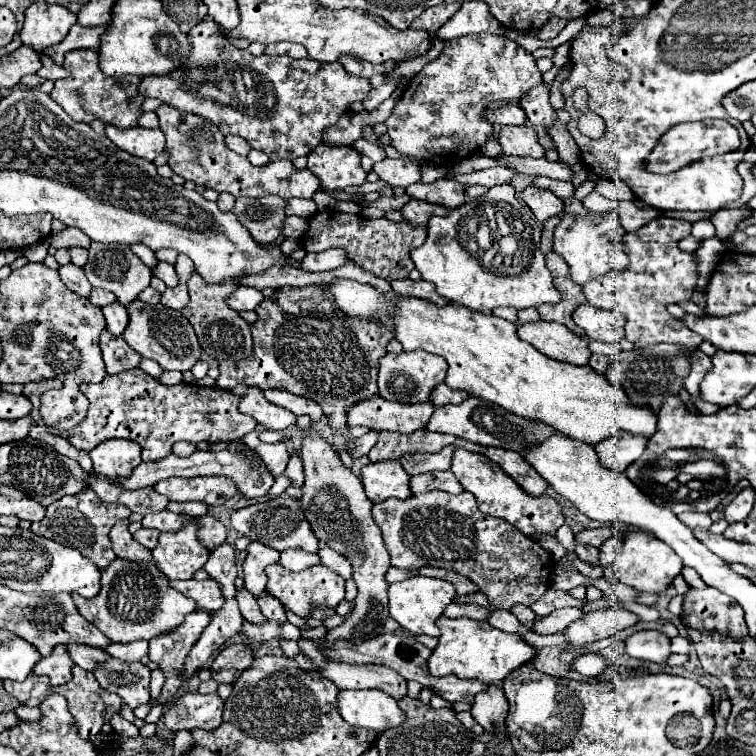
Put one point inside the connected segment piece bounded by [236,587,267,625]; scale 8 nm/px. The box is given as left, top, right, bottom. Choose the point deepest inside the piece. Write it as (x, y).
(247, 603)

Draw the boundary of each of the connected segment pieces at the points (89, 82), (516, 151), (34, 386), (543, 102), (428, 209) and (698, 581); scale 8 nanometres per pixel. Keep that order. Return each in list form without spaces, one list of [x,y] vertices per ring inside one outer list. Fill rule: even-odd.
[[[76,49],[76,51],[68,53],[64,59],[64,69],[70,71],[70,77],[56,81],[50,97],[74,121],[92,123],[94,119],[100,119],[100,121],[116,125],[120,129],[130,129],[130,127],[138,125],[138,119],[144,113],[142,103],[146,99],[138,91],[138,85],[142,81],[140,77],[136,77],[136,75],[126,75],[126,77],[104,75],[98,65],[98,53],[94,49]]]
[[[504,125],[498,133],[504,155],[514,157],[544,157],[544,147],[538,143],[538,135],[528,125]]]
[[[48,379],[48,381],[30,381],[24,385],[24,395],[32,401],[32,411],[30,417],[34,419],[36,425],[42,425],[42,417],[40,417],[40,395],[44,391],[50,389],[60,389],[62,381],[60,379]]]
[[[544,83],[540,87],[528,91],[528,95],[524,95],[524,99],[520,99],[520,105],[526,111],[530,125],[550,129],[556,123],[556,115],[554,115],[556,111],[552,109],[552,105],[548,101],[548,87]]]
[[[410,199],[402,207],[404,219],[408,219],[410,223],[418,223],[418,225],[426,225],[432,215],[446,217],[450,211],[452,209],[446,205],[436,205],[436,203],[428,203],[428,201],[420,201],[420,199]]]
[[[683,567],[681,574],[689,587],[704,589],[707,586],[700,575],[690,567]]]

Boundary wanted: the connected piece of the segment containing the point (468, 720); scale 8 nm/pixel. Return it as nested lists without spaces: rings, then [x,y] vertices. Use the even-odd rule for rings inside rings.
[[[464,711],[464,713],[458,713],[458,717],[462,719],[462,725],[466,727],[466,729],[470,729],[474,735],[482,735],[484,733],[484,729],[474,721],[474,717],[468,713],[468,711]]]

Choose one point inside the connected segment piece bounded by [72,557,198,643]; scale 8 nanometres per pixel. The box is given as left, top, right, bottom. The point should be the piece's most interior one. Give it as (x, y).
(136, 601)

